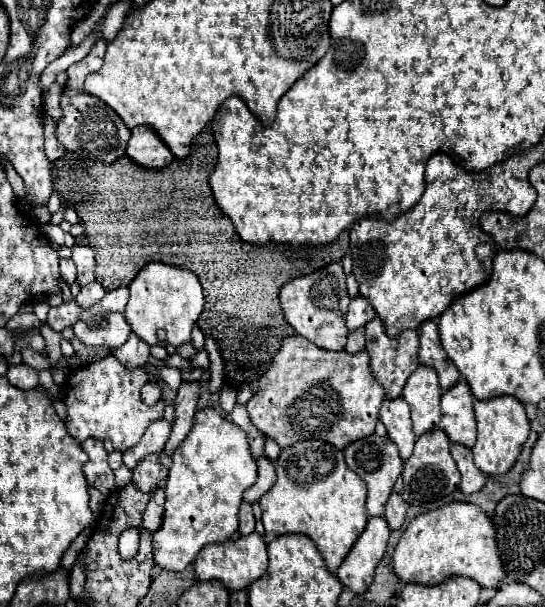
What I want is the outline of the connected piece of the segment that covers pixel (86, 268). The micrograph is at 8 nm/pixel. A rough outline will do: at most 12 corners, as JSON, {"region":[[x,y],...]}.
{"region":[[73,247],[77,283],[91,283],[95,257],[91,247]]}

